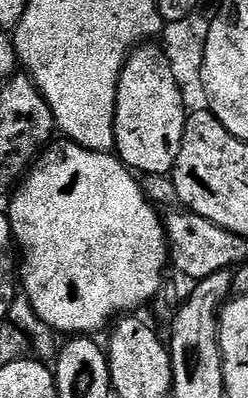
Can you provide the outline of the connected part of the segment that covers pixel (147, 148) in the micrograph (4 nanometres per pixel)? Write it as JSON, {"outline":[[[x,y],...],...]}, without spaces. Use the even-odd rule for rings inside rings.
{"outline":[[[157,45],[136,48],[125,61],[125,68],[121,70],[121,84],[117,87],[115,151],[121,162],[142,176],[168,176],[183,145],[186,118],[183,93],[176,84],[164,50]]]}

